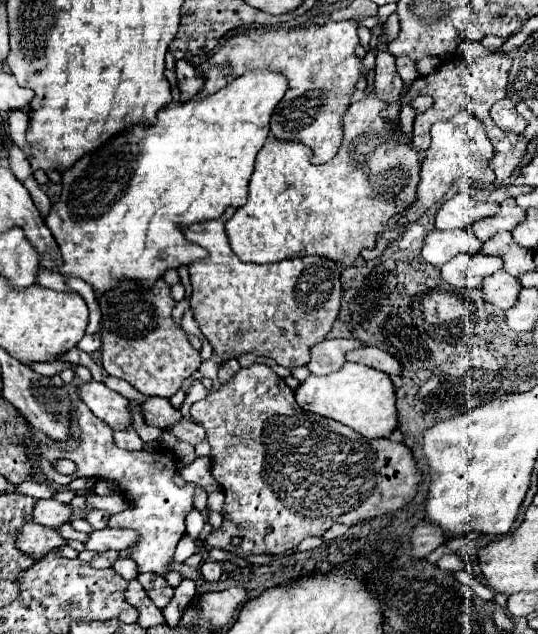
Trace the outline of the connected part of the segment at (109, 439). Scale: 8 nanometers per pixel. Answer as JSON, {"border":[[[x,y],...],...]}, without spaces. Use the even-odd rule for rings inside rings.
{"border":[[[81,402],[77,406],[77,420],[79,420],[79,430],[83,436],[79,436],[79,444],[73,444],[73,446],[67,446],[67,444],[55,444],[55,446],[61,446],[61,448],[37,448],[35,450],[35,458],[33,462],[39,466],[39,470],[43,472],[43,476],[47,478],[49,484],[55,484],[55,486],[67,486],[73,478],[97,478],[97,480],[115,480],[121,488],[123,488],[123,494],[127,496],[129,500],[129,508],[123,510],[121,514],[113,514],[109,518],[109,526],[111,528],[131,528],[131,530],[137,530],[141,534],[141,542],[137,542],[137,546],[133,550],[129,550],[129,556],[137,562],[139,566],[139,572],[155,572],[155,574],[161,574],[165,576],[169,572],[169,566],[173,562],[173,554],[175,554],[175,546],[177,542],[185,536],[185,514],[193,508],[193,492],[197,488],[197,484],[187,484],[185,488],[179,488],[175,482],[173,482],[173,476],[175,476],[175,454],[165,450],[163,446],[155,452],[143,452],[143,450],[135,450],[135,452],[129,452],[129,450],[123,450],[123,448],[117,448],[117,444],[113,442],[113,432],[109,428],[107,422],[101,422],[97,416],[93,416],[93,412]],[[61,458],[67,458],[71,462],[75,462],[77,470],[75,474],[71,476],[63,476],[55,470],[55,462],[61,460]]]}

